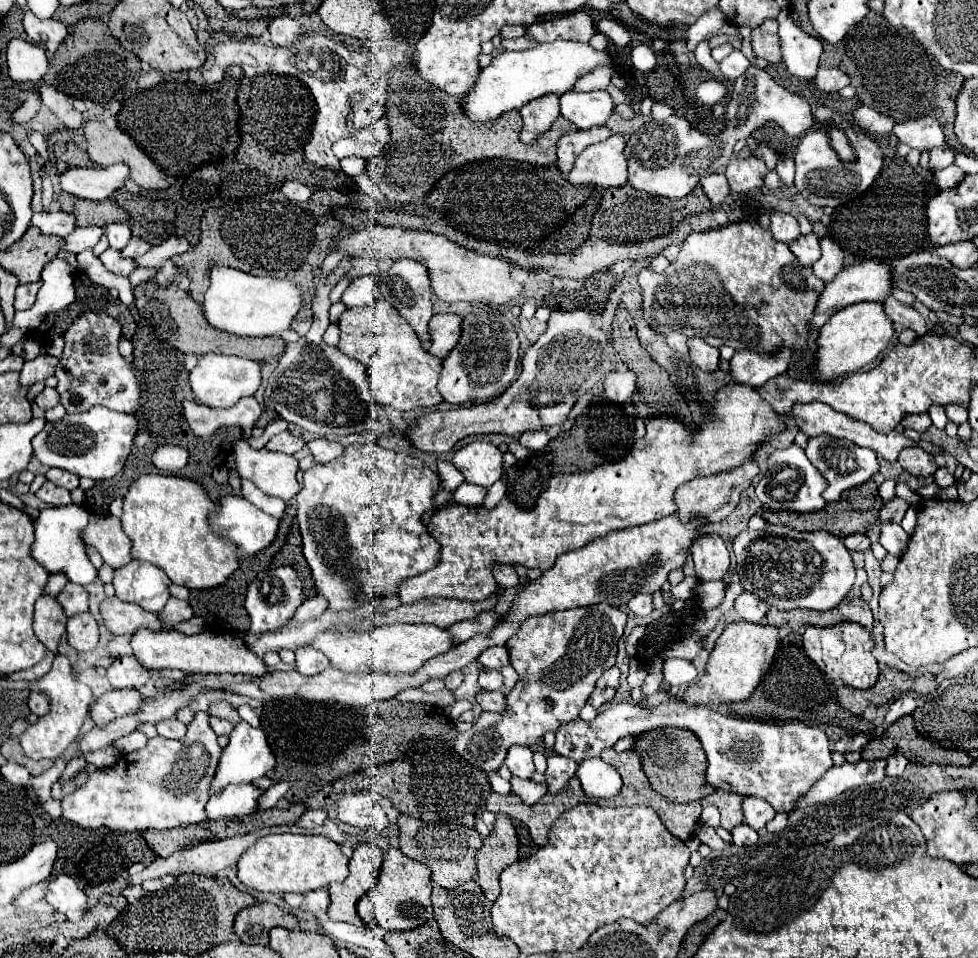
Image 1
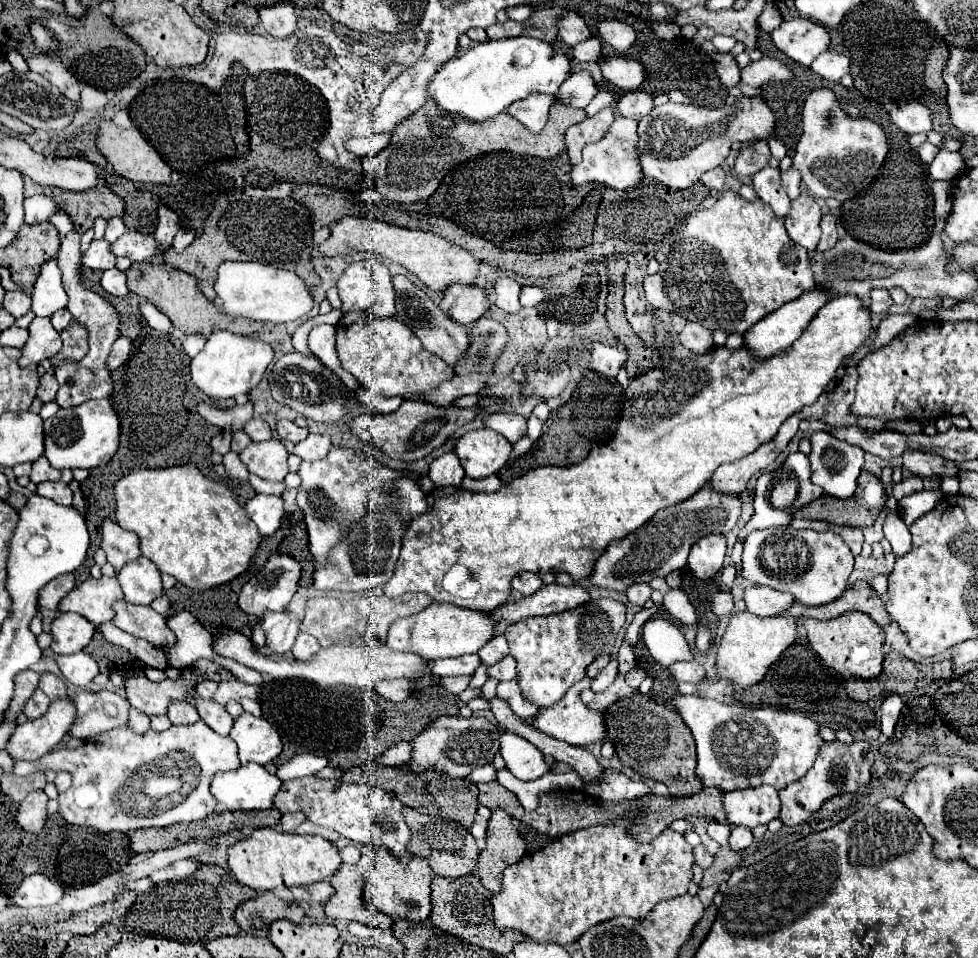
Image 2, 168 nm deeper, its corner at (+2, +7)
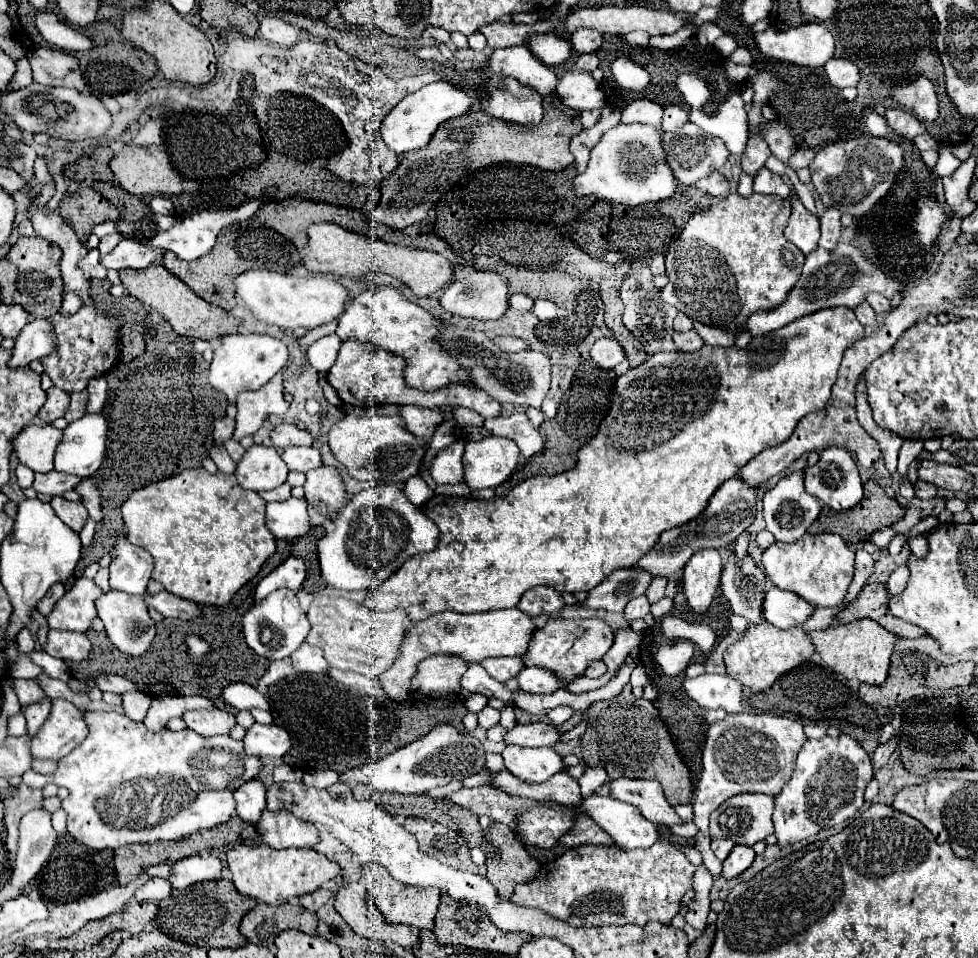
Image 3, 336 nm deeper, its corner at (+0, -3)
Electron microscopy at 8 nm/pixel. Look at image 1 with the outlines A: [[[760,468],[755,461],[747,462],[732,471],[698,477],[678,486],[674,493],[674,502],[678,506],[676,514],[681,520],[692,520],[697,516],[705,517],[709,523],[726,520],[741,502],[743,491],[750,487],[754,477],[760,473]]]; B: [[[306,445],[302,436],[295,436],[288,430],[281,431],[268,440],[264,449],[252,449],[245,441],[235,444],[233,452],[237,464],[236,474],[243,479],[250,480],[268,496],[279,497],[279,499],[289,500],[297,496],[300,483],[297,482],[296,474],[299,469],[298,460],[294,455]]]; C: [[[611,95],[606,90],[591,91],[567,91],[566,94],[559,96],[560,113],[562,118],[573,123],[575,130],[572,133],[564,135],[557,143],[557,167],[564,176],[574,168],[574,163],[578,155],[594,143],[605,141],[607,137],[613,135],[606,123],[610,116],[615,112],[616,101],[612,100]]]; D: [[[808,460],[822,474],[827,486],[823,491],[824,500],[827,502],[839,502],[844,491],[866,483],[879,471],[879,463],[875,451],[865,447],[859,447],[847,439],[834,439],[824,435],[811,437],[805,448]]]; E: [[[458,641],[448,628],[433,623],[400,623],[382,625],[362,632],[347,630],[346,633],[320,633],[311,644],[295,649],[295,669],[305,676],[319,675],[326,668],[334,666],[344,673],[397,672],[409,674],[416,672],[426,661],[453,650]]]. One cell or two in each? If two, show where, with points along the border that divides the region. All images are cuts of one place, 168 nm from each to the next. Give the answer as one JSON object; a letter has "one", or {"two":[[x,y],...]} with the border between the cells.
{"A":"one","B":{"two":[[265,448],[285,452],[293,456]]},"C":{"two":[[605,124],[590,126],[576,129]]},"D":"one","E":{"two":[[310,645],[316,647],[329,660],[331,665]]}}

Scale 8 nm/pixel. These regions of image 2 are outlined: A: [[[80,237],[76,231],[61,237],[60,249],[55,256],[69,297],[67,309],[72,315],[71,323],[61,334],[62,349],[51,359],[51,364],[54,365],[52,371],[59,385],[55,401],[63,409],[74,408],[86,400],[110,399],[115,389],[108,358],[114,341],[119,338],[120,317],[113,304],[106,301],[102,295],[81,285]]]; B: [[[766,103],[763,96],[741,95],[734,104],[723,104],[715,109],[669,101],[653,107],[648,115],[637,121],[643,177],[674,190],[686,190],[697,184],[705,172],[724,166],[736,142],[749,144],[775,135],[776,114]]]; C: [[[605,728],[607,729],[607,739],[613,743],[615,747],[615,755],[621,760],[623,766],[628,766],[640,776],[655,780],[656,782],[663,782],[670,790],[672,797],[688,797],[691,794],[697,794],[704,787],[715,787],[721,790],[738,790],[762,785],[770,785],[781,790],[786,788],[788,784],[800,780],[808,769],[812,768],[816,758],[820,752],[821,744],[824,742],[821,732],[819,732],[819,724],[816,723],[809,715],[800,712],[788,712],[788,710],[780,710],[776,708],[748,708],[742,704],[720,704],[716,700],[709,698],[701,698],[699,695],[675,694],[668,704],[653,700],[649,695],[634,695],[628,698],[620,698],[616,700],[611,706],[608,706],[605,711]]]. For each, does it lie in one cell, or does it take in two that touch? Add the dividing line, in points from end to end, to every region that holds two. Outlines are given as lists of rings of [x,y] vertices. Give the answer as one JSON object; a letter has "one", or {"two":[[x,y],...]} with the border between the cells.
{"A":{"two":[[72,321],[78,323],[86,332],[87,351],[80,359],[59,360],[54,365]]},"B":"one","C":{"two":[[667,705],[681,718],[693,737],[696,748],[695,772],[701,783],[705,786]]}}

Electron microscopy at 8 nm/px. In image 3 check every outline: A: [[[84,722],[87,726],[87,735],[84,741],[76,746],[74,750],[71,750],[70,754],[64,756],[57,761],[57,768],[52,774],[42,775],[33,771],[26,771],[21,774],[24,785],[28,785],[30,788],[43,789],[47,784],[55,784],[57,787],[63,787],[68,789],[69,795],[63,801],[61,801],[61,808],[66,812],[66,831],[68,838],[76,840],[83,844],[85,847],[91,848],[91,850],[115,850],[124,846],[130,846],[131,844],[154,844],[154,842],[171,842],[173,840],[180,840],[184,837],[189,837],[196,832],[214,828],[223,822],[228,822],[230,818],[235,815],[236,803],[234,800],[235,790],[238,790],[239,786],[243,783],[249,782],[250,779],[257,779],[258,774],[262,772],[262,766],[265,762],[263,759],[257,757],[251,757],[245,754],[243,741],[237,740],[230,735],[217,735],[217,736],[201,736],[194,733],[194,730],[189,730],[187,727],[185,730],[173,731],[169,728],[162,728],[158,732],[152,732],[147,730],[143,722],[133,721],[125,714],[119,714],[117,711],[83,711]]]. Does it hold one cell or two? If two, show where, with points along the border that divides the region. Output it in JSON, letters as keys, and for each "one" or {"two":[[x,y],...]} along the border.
{"A":"one"}

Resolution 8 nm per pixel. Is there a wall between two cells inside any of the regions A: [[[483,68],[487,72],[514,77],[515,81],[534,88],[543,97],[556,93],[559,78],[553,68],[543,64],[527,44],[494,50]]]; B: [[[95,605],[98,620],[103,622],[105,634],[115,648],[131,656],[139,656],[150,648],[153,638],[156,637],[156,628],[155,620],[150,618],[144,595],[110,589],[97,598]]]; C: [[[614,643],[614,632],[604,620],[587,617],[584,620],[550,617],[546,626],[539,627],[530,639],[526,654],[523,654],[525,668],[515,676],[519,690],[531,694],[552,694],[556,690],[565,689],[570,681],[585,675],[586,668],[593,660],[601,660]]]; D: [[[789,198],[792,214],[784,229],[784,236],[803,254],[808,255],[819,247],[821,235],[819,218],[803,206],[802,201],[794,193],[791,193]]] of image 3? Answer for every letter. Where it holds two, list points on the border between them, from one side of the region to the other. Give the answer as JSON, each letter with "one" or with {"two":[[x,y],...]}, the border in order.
{"A":"one","B":"one","C":{"two":[[525,667],[537,665],[569,681]]},"D":"one"}

